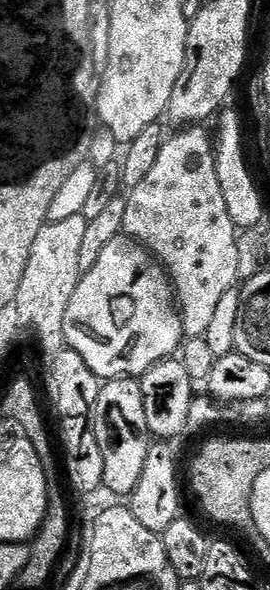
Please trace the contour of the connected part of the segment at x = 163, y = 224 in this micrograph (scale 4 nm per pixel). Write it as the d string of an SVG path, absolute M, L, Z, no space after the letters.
M183 127L175 134L168 136L160 147L160 153L157 155L157 161L151 168L148 175L141 183L137 184L135 189L130 190L127 197L127 206L125 207L125 223L123 224L123 233L130 240L140 244L160 265L167 271L167 276L171 278L171 284L175 290L177 304L179 306L179 315L183 319L184 338L206 338L209 331L209 323L213 320L213 314L217 312L221 299L225 296L225 291L236 288L238 277L238 241L237 230L233 219L229 219L229 211L225 208L225 198L221 195L221 183L217 183L217 163L215 162L215 147L212 134L207 134L203 127Z

